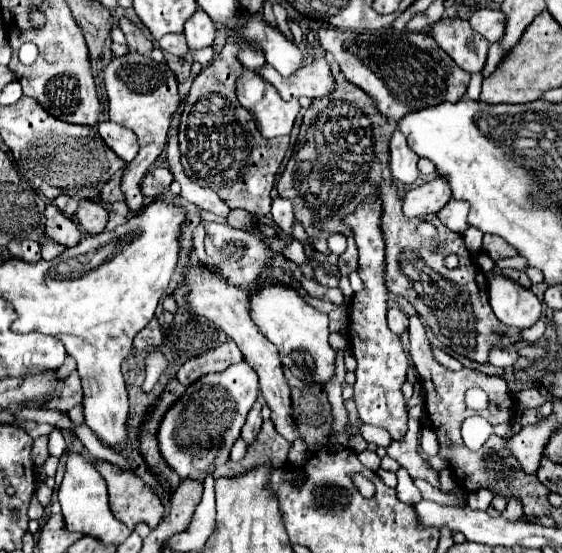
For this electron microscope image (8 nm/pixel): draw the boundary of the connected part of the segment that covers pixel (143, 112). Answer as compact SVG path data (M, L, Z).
M129 51L127 55L113 59L107 65L103 79L105 79L105 89L109 95L109 119L113 123L129 127L139 137L141 149L139 149L137 157L125 167L125 175L123 175L123 183L121 183L121 189L125 193L125 203L129 205L131 215L133 215L145 203L141 187L139 187L141 179L147 173L147 169L163 153L171 117L177 113L177 109L181 105L181 95L177 91L179 83L177 83L175 73L165 63L159 65L151 57L137 55L135 51Z

